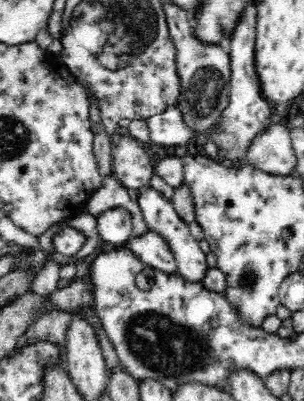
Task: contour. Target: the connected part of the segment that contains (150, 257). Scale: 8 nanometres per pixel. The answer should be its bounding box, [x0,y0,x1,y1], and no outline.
[128,227,177,273]

